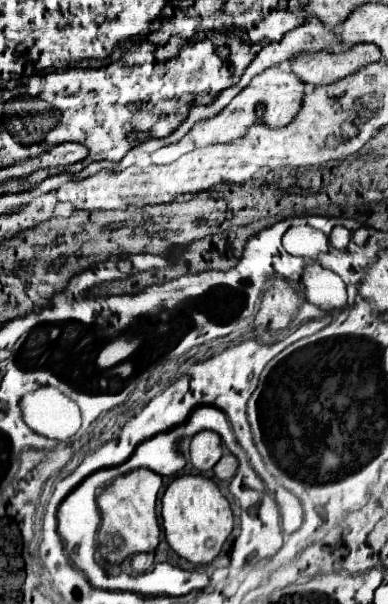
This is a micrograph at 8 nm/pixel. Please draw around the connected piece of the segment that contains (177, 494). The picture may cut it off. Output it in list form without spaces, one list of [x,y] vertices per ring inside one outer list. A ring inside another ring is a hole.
[[[180,476],[162,496],[162,526],[166,542],[180,558],[192,562],[194,566],[206,566],[218,556],[222,544],[232,532],[232,510],[212,480],[204,476]],[[210,538],[216,540],[214,550],[206,548],[206,540]]]

